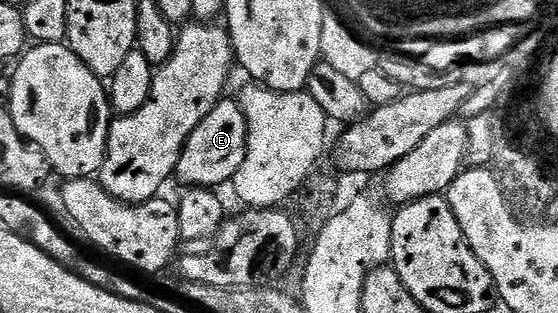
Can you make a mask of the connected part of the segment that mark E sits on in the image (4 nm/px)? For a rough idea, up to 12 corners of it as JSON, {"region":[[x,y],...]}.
{"region":[[221,97],[176,165],[185,187],[215,188],[242,168],[248,121]]}

